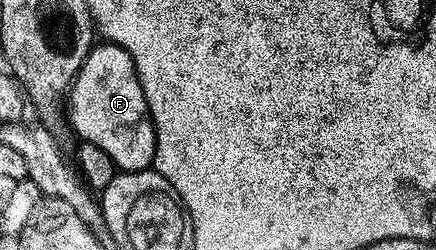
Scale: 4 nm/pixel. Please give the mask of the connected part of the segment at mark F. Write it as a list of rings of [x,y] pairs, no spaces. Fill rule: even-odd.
[[[103,41],[95,44],[90,55],[84,60],[80,72],[74,77],[74,84],[68,95],[68,126],[75,130],[81,141],[96,144],[103,152],[108,152],[119,171],[148,170],[153,167],[156,152],[156,132],[148,112],[148,100],[144,100],[144,88],[140,88],[140,80],[134,71],[132,56],[124,52],[124,48]]]

